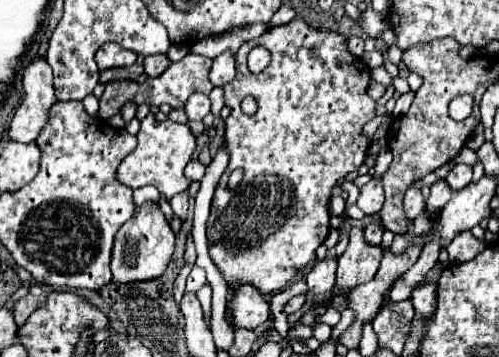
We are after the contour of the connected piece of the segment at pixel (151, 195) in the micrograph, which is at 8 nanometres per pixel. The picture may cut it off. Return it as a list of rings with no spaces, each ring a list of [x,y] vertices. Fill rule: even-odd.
[[[147,185],[147,187],[141,187],[141,189],[137,189],[135,193],[133,193],[133,197],[135,197],[135,203],[137,205],[141,205],[143,201],[153,201],[153,203],[159,203],[159,191],[153,187],[153,185]]]

